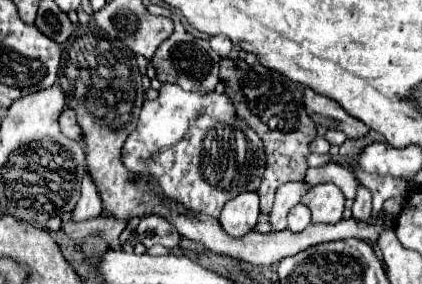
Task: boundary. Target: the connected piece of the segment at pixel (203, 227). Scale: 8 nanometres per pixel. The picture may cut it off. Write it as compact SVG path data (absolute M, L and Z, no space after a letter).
M93 19L87 25L77 25L73 35L61 45L61 65L57 75L59 87L65 93L67 105L71 105L77 113L77 123L81 127L81 141L85 149L87 159L87 171L97 185L103 213L107 217L115 219L135 219L135 217L149 217L159 215L165 217L181 237L191 239L203 247L207 247L213 253L229 255L247 263L255 265L275 265L283 257L291 257L295 253L301 253L313 245L327 243L327 241L339 241L357 237L363 241L377 241L383 227L393 225L391 215L383 215L369 221L357 223L351 219L341 219L337 225L309 225L303 233L291 233L289 229L279 233L257 233L251 231L243 237L229 237L223 229L219 219L201 215L201 213L189 213L181 209L177 203L165 199L159 195L157 185L145 181L145 177L133 177L121 163L121 147L129 133L137 125L137 117L143 105L143 85L141 85L141 73L135 63L135 53L125 47L119 39L107 35Z

